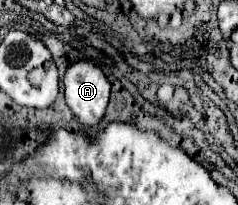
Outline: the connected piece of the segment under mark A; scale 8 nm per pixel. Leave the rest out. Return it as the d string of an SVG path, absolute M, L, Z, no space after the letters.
M88 61L72 63L64 75L64 87L66 105L78 119L80 129L98 127L104 119L110 95L110 83L104 73Z

